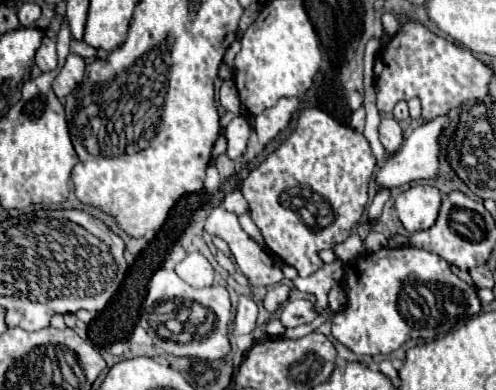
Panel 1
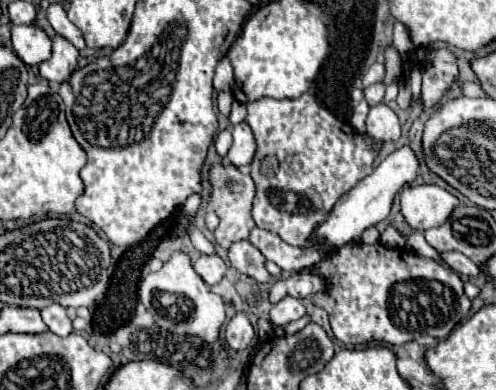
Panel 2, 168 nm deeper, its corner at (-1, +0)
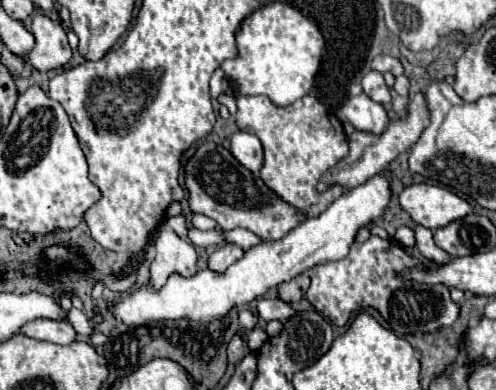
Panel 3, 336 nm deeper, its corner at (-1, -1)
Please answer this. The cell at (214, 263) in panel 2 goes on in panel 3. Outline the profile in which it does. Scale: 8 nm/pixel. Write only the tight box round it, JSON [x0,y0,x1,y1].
[209,243,245,273]

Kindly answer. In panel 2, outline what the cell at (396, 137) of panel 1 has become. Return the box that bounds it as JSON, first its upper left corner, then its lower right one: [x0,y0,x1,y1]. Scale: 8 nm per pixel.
[367,104,401,142]

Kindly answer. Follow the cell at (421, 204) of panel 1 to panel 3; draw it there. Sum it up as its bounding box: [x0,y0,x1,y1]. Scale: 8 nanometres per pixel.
[399,183,473,229]

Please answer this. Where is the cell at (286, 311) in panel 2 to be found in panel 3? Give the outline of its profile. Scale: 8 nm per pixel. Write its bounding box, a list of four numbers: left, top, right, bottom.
[257,299,295,321]

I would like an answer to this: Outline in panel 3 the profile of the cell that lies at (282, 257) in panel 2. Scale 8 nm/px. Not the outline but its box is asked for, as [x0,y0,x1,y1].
[221,229,259,251]

